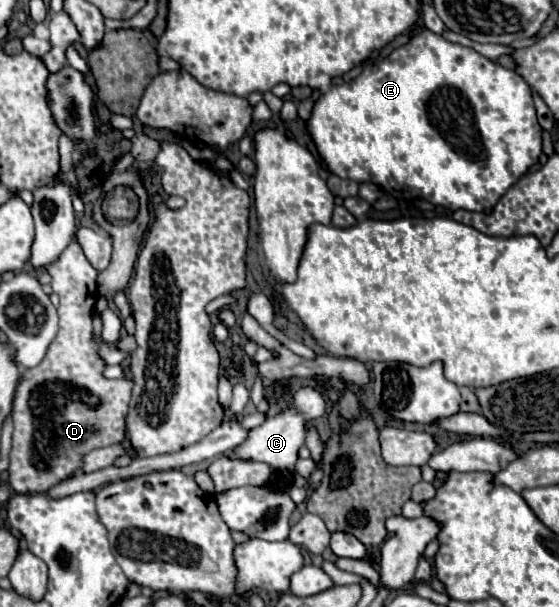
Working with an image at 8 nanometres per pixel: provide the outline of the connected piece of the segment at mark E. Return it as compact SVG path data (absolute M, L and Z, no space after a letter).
M431 30L413 36L383 62L365 66L349 84L323 94L307 122L329 170L345 180L373 182L391 196L423 198L449 210L481 212L497 200L541 156L541 126L529 84L509 68L481 56L473 48L453 44Z

